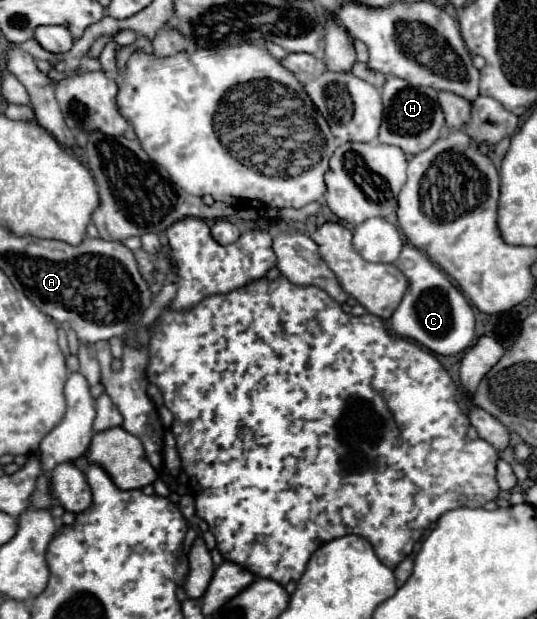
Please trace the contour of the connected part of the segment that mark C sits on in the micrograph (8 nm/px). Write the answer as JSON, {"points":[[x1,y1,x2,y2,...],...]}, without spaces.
{"points":[[409,244,401,250,401,258,395,266,409,280,409,288,391,316,391,330,401,338,419,342,435,354,451,356,467,350,475,338,475,314,465,296,451,284,449,276,431,262,425,252]]}

